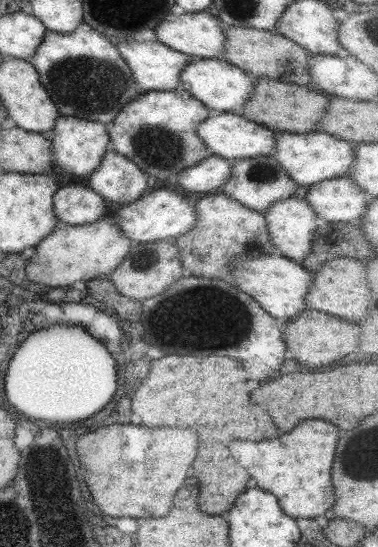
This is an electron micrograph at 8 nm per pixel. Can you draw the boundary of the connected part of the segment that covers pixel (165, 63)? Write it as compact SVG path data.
M158 40L146 41L146 43L118 43L118 53L122 61L132 72L134 81L147 91L173 91L179 87L179 75L188 66L188 55L182 55L178 51L172 51L167 45L162 45Z

